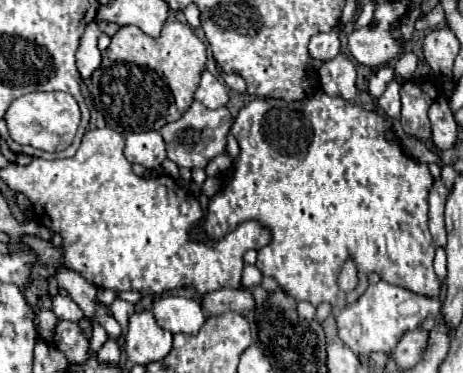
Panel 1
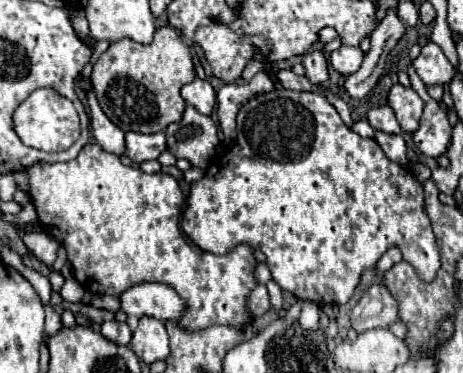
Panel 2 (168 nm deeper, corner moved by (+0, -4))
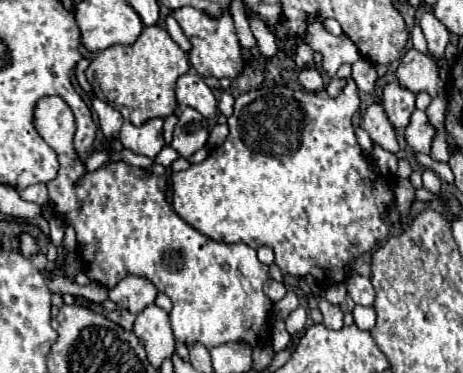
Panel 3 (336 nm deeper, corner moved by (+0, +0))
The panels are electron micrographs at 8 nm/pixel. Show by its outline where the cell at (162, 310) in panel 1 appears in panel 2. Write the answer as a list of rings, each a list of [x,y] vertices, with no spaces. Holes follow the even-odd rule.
[[[142,283],[128,289],[122,297],[122,311],[134,317],[154,317],[158,321],[178,323],[186,313],[186,301],[168,285]]]

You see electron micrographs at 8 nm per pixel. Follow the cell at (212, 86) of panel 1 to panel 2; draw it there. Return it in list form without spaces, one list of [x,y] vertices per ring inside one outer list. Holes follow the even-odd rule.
[[[194,79],[192,83],[182,87],[182,97],[186,99],[186,103],[194,105],[200,113],[204,115],[212,115],[214,107],[216,107],[216,91],[212,89],[212,85],[206,79]]]

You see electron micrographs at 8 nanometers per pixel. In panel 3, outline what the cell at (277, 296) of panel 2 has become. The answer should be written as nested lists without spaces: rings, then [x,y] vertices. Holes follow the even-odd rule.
[[[278,319],[278,321],[274,323],[274,327],[272,327],[272,347],[274,347],[274,351],[278,353],[278,351],[282,351],[288,343],[290,343],[290,335],[288,335],[288,331],[286,331],[286,327],[284,327],[284,321]]]

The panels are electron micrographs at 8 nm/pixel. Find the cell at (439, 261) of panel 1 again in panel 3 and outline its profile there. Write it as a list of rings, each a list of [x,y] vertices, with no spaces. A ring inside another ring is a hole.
[[[348,273],[348,277],[346,277],[344,283],[346,283],[346,289],[348,289],[350,297],[354,299],[354,303],[364,305],[364,307],[368,307],[368,305],[374,303],[376,293],[374,293],[374,287],[372,287],[372,283],[370,283],[368,277],[362,277],[358,273]]]

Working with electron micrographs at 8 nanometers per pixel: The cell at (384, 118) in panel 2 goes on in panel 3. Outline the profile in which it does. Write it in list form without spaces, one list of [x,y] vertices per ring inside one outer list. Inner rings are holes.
[[[372,103],[364,115],[364,123],[362,123],[364,131],[370,135],[374,145],[380,145],[382,149],[390,151],[390,153],[398,153],[398,141],[396,141],[396,133],[394,127],[390,125],[384,109],[380,103]]]

